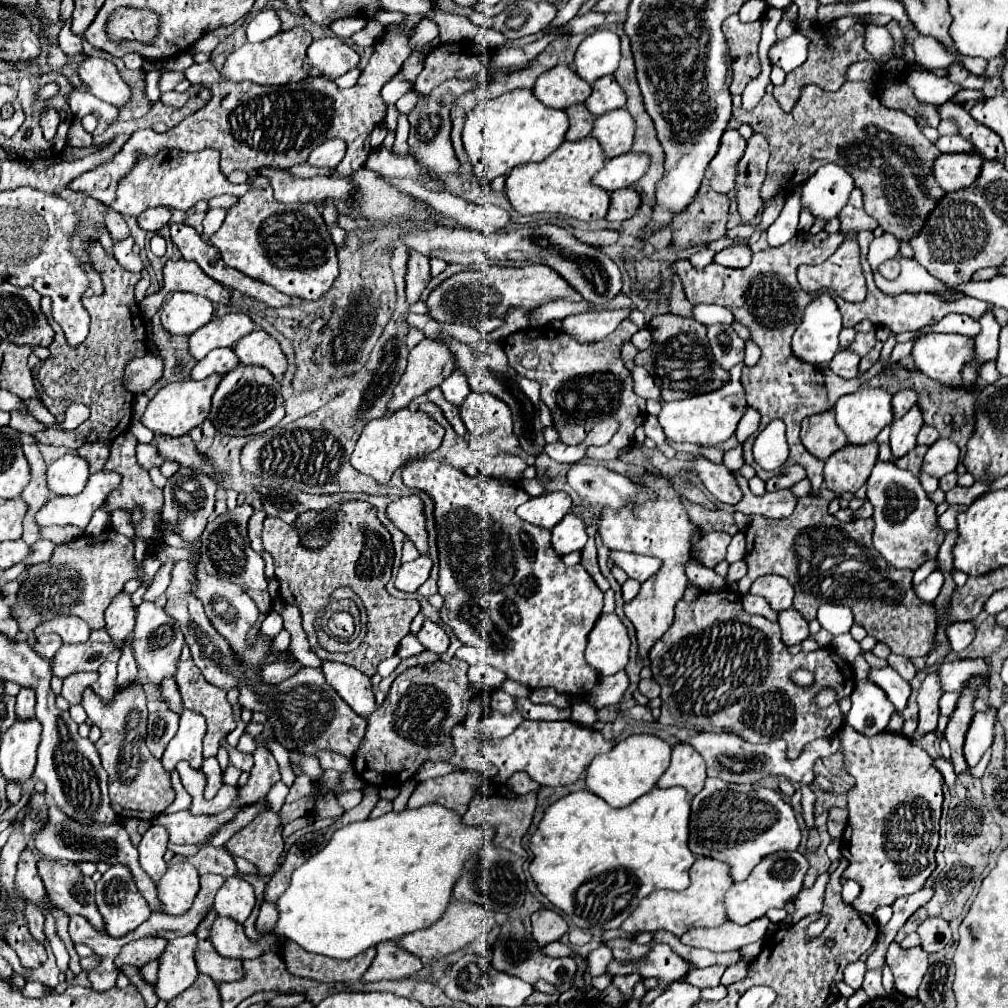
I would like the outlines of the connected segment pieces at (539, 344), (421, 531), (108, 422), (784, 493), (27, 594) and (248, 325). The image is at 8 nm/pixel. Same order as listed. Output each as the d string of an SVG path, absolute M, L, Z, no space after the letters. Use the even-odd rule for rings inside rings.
M623 321L613 333L611 341L601 339L595 343L579 343L573 337L559 333L551 327L527 327L511 333L501 345L509 357L509 365L523 377L541 383L541 401L549 407L559 439L565 445L579 445L597 421L611 415L619 421L619 431L603 447L589 447L589 459L615 459L619 449L635 445L635 429L645 421L645 401L633 393L633 379L629 369L619 359L619 349L637 331L633 321ZM573 395L573 399L569 399Z
M417 495L401 497L387 505L387 517L393 521L397 529L405 533L405 537L417 547L419 553L427 553L427 531L423 517L423 503Z
M91 243L89 251L91 251L91 261L99 269L105 285L105 293L101 297L85 299L85 309L91 315L89 337L77 349L69 347L61 327L51 317L51 299L42 297L41 310L50 321L49 324L55 336L53 343L49 345L51 357L47 361L41 361L37 367L33 367L33 379L39 385L39 391L43 395L47 393L51 399L57 399L57 401L81 401L91 409L91 417L71 433L65 433L59 427L45 427L43 431L31 435L37 443L63 445L69 449L79 449L85 443L97 443L97 441L111 443L117 435L129 429L133 395L123 387L121 377L123 377L125 365L131 359L147 355L145 325L133 297L133 291L137 281L141 279L141 273L125 271L115 259L107 257L101 243Z
M736 475L735 478L742 491L741 503L734 506L735 511L741 511L745 515L763 515L763 517L785 519L795 509L797 499L793 497L790 489L766 492L761 497L755 497L749 489L747 479Z
M101 533L95 541L71 541L55 547L53 555L45 563L37 563L29 567L21 577L21 587L15 597L15 603L11 605L11 615L17 619L19 629L23 633L33 633L39 623L45 623L47 619L53 619L57 615L77 615L83 619L91 629L103 629L105 619L103 613L109 607L111 599L123 591L123 585L129 579L139 579L143 569L135 569L133 563L133 541L127 539L121 533Z
M227 313L211 319L205 327L189 335L189 353L201 361L217 347L233 347L241 337L251 333L255 323L243 313Z

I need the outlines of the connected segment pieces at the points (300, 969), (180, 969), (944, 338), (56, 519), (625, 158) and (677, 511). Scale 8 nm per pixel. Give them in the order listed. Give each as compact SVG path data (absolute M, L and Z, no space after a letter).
M283 941L281 957L283 957L287 969L297 977L315 979L321 983L337 983L337 981L355 983L369 969L369 965L375 957L375 947L367 949L365 953L357 955L355 959L339 961L339 959L331 959L325 955L307 953L293 941Z
M185 935L167 941L163 955L159 957L159 971L155 981L155 995L169 1003L177 995L181 995L187 987L191 987L199 975L193 951L197 937Z
M927 333L915 341L913 359L927 377L947 387L963 387L961 371L967 363L975 361L975 345L965 335Z
M99 471L91 475L85 489L75 497L53 497L35 515L39 527L49 525L75 525L85 529L91 515L105 503L107 495L119 487L121 477L117 473Z
M625 153L615 159L609 159L601 171L595 173L593 183L603 187L607 193L613 193L623 187L631 187L649 167L649 155Z
M635 477L633 481L641 487L647 487L649 491L653 491L657 499L655 501L651 499L641 505L629 505L619 511L601 509L599 535L601 535L601 541L607 543L607 547L611 551L653 555L663 561L661 571L655 577L651 577L647 583L643 583L639 595L625 605L625 617L635 625L635 631L637 631L639 657L647 659L649 649L673 623L673 609L675 609L677 601L683 597L683 591L687 587L683 563L689 561L691 537L693 537L697 525L689 519L683 503L681 503L681 493L675 491L671 479L667 479L667 477Z

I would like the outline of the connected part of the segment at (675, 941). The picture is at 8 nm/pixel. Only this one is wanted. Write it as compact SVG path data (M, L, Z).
M655 933L655 943L669 943L673 945L673 949L689 963L693 963L695 967L707 967L707 965L713 965L713 963L725 963L725 965L733 965L741 959L741 955L737 951L731 951L731 953L711 953L707 949L693 949L693 947L687 947L681 943L679 937L671 935L671 933Z

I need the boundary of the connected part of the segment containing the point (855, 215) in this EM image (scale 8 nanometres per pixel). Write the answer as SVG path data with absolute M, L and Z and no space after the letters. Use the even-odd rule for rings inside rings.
M853 189L849 195L849 203L843 207L843 211L839 213L839 221L843 223L841 229L847 233L857 233L857 231L873 231L877 227L875 219L869 217L863 211L863 193L859 189Z

